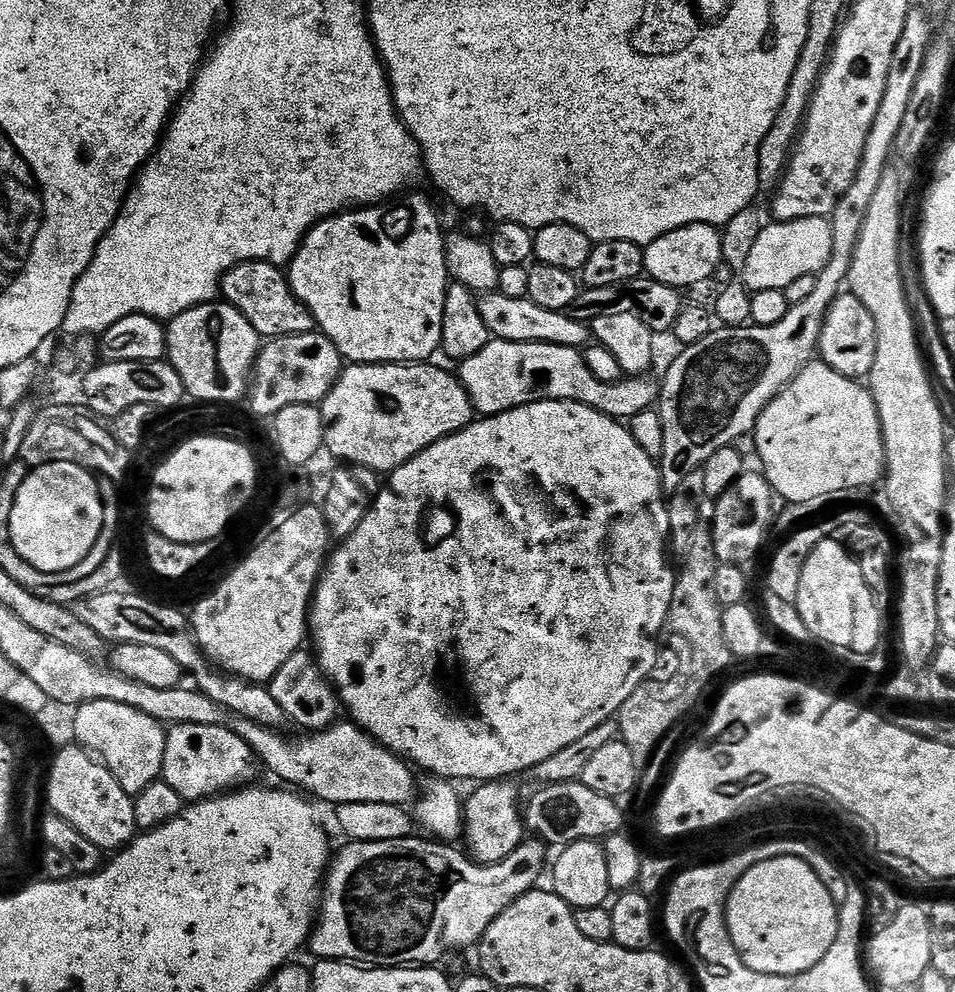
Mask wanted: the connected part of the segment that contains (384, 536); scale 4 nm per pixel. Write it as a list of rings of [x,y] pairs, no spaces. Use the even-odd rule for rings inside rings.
[[[539,400],[526,406],[518,406],[497,416],[477,419],[461,432],[455,432],[453,436],[447,436],[426,446],[426,450],[422,450],[414,458],[410,458],[410,462],[406,462],[401,468],[395,468],[390,473],[386,480],[386,487],[376,496],[374,507],[366,514],[366,518],[362,518],[362,522],[358,522],[358,530],[354,530],[354,534],[339,541],[334,551],[327,557],[324,571],[321,572],[320,580],[316,583],[316,592],[312,596],[312,607],[308,617],[310,644],[313,644],[311,647],[314,649],[316,660],[335,689],[343,711],[352,715],[349,716],[351,723],[364,729],[384,748],[407,760],[409,765],[417,769],[425,768],[433,777],[449,782],[461,782],[460,780],[495,782],[505,778],[516,778],[512,776],[518,775],[519,772],[531,773],[532,768],[538,766],[538,762],[546,762],[546,758],[554,758],[558,750],[571,746],[577,738],[583,738],[588,731],[594,730],[594,726],[602,726],[602,722],[613,719],[626,702],[626,698],[630,698],[630,694],[634,694],[634,690],[638,690],[638,686],[655,673],[652,671],[656,668],[656,636],[658,640],[663,633],[670,602],[674,598],[677,577],[677,573],[672,572],[671,562],[668,561],[666,541],[669,537],[670,514],[660,477],[659,463],[652,460],[650,454],[646,454],[646,450],[638,446],[638,442],[634,442],[632,431],[627,426],[590,406],[569,400]],[[444,611],[448,611],[448,624],[452,628],[462,627],[464,619],[476,620],[476,644],[439,644],[436,641],[444,636]]]

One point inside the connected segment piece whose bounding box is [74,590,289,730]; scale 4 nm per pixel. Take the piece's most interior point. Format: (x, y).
(118, 617)

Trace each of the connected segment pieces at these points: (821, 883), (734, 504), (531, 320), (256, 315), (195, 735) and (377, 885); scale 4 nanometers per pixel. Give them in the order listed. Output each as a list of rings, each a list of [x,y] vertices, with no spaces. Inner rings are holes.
[[[776,856],[755,864],[728,894],[728,907],[724,909],[728,919],[730,938],[746,966],[758,974],[767,976],[797,976],[812,966],[818,966],[826,958],[826,950],[834,946],[838,934],[838,901],[832,896],[827,883],[802,858]]]
[[[752,470],[745,471],[744,475],[738,478],[738,482],[734,482],[734,486],[730,486],[730,490],[726,490],[726,494],[722,494],[716,499],[716,509],[712,520],[712,537],[714,538],[716,559],[720,564],[739,564],[744,566],[747,565],[747,560],[755,558],[756,551],[763,546],[768,532],[770,536],[770,529],[774,524],[772,500],[774,501],[774,493],[768,484],[767,478],[759,471],[752,472]]]
[[[497,290],[483,293],[476,305],[482,314],[482,322],[486,322],[486,330],[490,330],[497,340],[542,342],[578,349],[583,349],[590,340],[590,328],[585,321],[575,320],[568,312],[542,310],[542,306],[527,298],[506,298],[506,294]]]
[[[251,260],[234,266],[224,275],[222,296],[227,304],[234,306],[244,315],[246,322],[250,322],[254,330],[258,330],[261,338],[317,331],[316,319],[288,285],[285,269],[275,264],[268,264],[264,260]]]
[[[174,724],[166,732],[166,754],[164,755],[164,771],[162,778],[173,788],[186,802],[207,800],[210,796],[219,796],[229,790],[235,790],[255,774],[257,765],[250,746],[238,738],[231,728],[224,728],[219,724]]]
[[[413,834],[402,838],[401,840],[391,840],[390,842],[362,842],[354,840],[345,843],[345,848],[340,853],[335,853],[330,867],[324,877],[322,885],[322,899],[318,909],[318,919],[312,929],[310,937],[310,949],[312,948],[313,957],[316,960],[346,960],[361,966],[371,966],[374,968],[402,968],[405,966],[436,966],[441,962],[447,952],[452,952],[455,948],[468,948],[479,945],[480,940],[486,934],[490,922],[506,910],[518,898],[522,898],[526,893],[533,891],[540,880],[540,875],[545,875],[546,864],[544,868],[545,845],[541,841],[532,838],[520,845],[510,858],[506,858],[497,864],[482,864],[477,866],[459,847],[449,846],[444,842],[433,842],[431,839],[423,838],[419,840],[419,835]]]

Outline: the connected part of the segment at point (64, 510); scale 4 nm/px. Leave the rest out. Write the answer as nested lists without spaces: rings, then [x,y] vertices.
[[[54,462],[33,468],[20,483],[8,533],[18,554],[32,568],[40,572],[70,570],[90,553],[103,526],[103,502],[97,481],[87,468]]]

